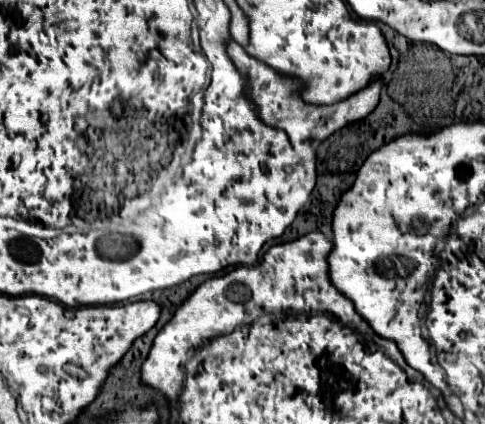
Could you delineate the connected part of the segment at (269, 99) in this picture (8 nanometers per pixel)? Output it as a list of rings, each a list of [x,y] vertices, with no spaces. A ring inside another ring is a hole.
[[[230,39],[230,43],[228,43],[228,55],[238,65],[238,69],[242,69],[242,73],[246,73],[250,77],[252,101],[260,107],[262,121],[272,127],[284,129],[288,133],[292,145],[304,143],[306,139],[312,139],[314,143],[324,141],[328,135],[342,129],[344,125],[364,119],[378,105],[378,99],[380,99],[382,77],[374,77],[374,81],[370,81],[370,85],[366,85],[366,89],[350,95],[346,101],[338,101],[334,105],[306,105],[302,101],[302,97],[298,97],[298,89],[302,89],[302,81],[294,81],[294,77],[278,77],[276,69],[272,69],[264,61],[258,61],[256,57],[250,57],[234,39]]]

